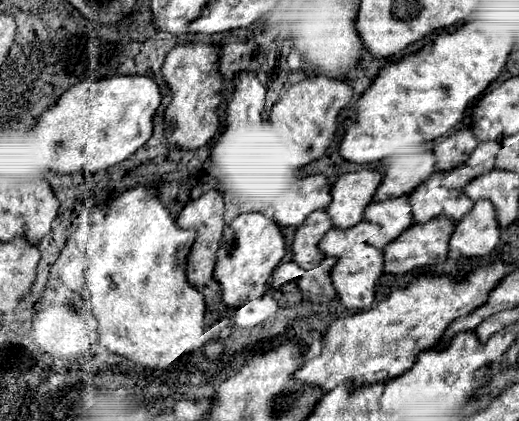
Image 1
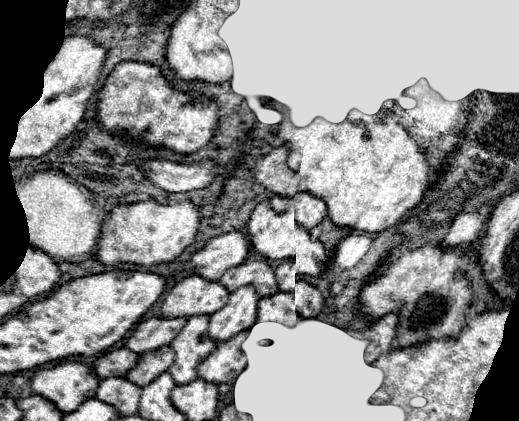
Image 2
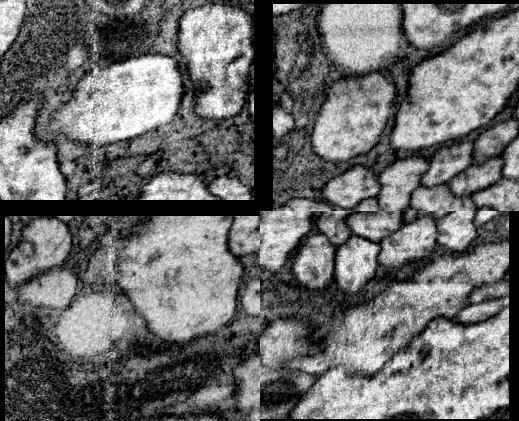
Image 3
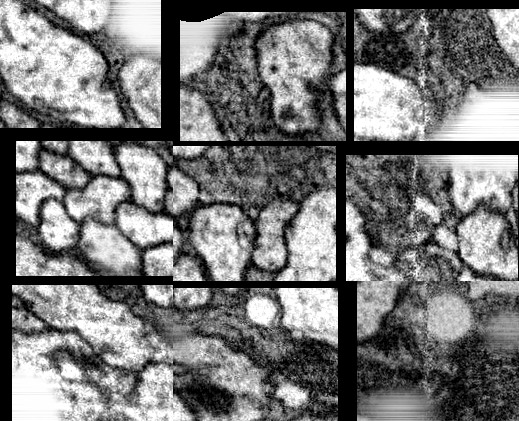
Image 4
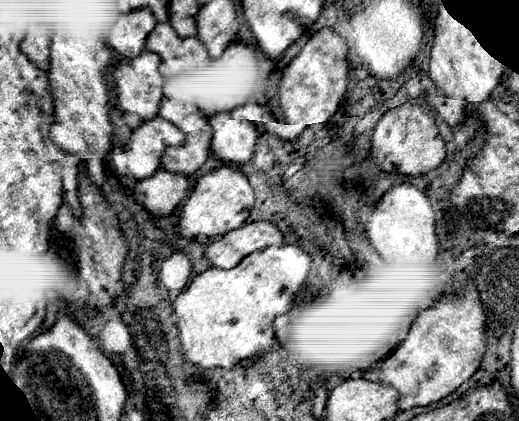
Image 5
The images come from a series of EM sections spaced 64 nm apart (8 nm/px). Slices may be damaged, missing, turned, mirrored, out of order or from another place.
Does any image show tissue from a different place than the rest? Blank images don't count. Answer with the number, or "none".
none

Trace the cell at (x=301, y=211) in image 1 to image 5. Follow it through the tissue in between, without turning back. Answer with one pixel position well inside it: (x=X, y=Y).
(x=235, y=138)

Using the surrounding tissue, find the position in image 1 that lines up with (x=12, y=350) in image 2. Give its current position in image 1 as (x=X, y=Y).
(x=489, y=47)

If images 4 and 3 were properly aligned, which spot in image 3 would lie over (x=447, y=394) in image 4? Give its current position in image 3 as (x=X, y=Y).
(x=86, y=404)

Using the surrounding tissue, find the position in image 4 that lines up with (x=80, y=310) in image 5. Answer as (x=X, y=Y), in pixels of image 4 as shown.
(x=245, y=410)

